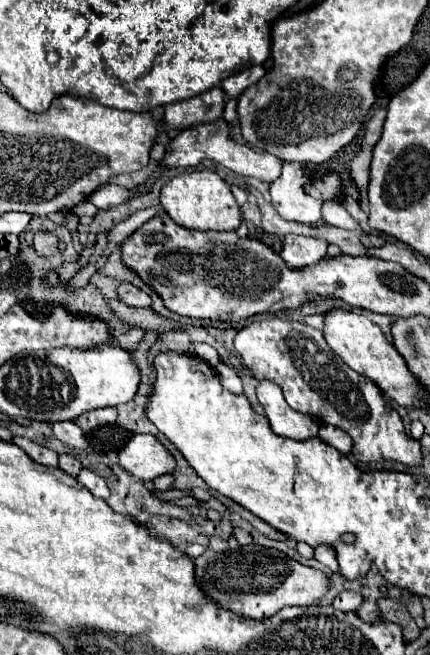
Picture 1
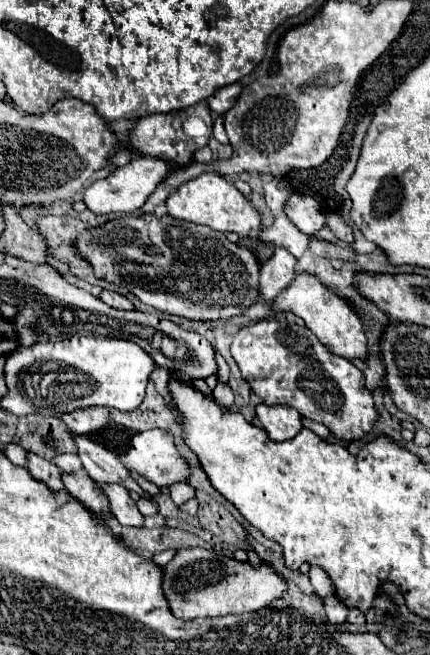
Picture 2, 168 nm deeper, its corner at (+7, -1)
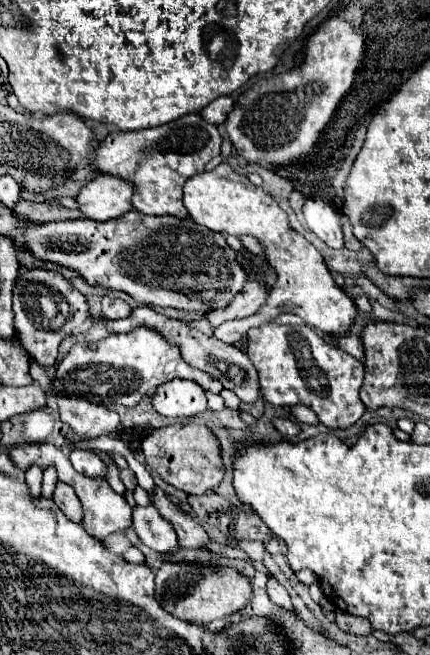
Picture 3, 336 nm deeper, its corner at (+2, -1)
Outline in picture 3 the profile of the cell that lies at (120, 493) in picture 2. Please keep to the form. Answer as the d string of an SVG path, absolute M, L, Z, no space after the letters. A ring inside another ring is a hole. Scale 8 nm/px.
M154 505L136 507L132 519L132 527L146 547L158 553L172 553L180 547L174 527L170 527L170 521L166 521Z

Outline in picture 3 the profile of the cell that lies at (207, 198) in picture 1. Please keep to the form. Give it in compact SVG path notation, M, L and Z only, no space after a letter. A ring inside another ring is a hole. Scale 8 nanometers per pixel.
M222 161L212 171L202 171L186 181L184 205L190 211L190 217L198 225L236 237L242 235L256 237L264 247L266 261L270 263L270 267L274 267L278 275L278 281L268 295L268 301L256 315L238 321L226 321L214 329L212 337L234 345L236 341L240 341L242 335L246 335L250 327L268 323L280 313L294 313L302 317L312 329L316 329L322 335L344 335L350 329L356 317L356 309L352 301L334 283L316 247L290 227L286 211L282 211L276 199L270 193L266 193L262 187L252 185L248 177L236 173L226 161Z

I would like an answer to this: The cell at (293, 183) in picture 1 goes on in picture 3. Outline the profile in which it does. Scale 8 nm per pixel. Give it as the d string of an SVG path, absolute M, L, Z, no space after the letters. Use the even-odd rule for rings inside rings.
M308 199L304 205L304 217L308 227L332 249L342 249L342 217L322 199Z

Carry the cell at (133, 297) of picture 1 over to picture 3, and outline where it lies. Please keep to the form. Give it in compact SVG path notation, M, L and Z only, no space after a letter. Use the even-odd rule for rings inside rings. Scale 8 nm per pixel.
M102 297L102 317L104 319L124 319L130 315L130 307L122 299Z

